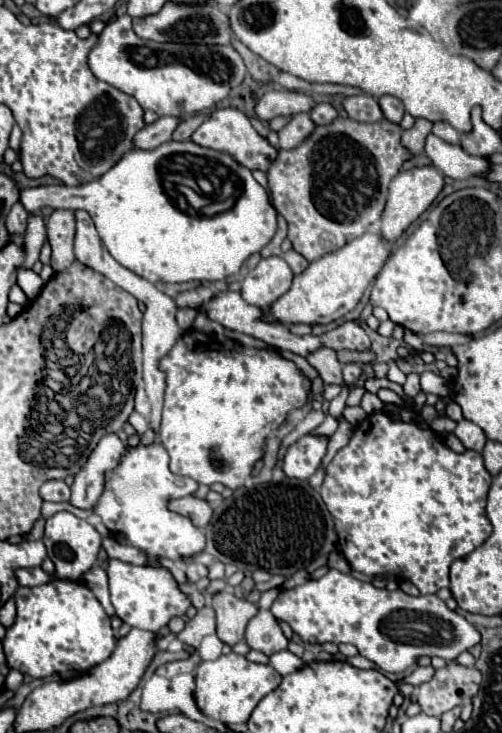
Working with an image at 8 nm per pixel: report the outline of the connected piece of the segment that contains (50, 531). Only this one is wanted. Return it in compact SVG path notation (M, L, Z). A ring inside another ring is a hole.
M57 512L45 524L43 544L47 548L47 556L55 564L55 574L61 580L79 580L81 574L85 574L89 568L97 564L97 556L101 550L101 536L87 520L81 520L71 512Z

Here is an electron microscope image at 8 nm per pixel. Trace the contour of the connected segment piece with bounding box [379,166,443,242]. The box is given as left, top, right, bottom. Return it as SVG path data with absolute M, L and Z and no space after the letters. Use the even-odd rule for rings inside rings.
M421 166L421 168L399 172L389 184L385 210L381 214L379 236L387 242L395 242L409 228L409 224L415 222L431 206L431 202L437 198L441 188L443 188L443 176L437 172L435 166Z

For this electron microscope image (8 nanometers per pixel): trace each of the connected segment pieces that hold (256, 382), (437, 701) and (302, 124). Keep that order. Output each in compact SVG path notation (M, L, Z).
M183 332L175 348L161 360L161 370L167 372L167 390L163 420L159 426L161 444L169 452L169 468L173 474L189 476L199 484L221 482L235 490L243 486L253 464L263 456L265 440L287 418L287 414L307 402L311 382L297 370L291 360L277 356L273 350L229 348L227 352L195 344L195 332Z
M449 662L435 676L417 688L417 698L425 714L441 716L459 706L465 698L473 698L479 692L481 672L475 666L459 666Z
M295 114L277 134L279 134L279 146L285 150L297 148L297 144L301 144L301 140L305 140L305 136L309 136L309 132L313 132L315 124L309 118L309 114Z

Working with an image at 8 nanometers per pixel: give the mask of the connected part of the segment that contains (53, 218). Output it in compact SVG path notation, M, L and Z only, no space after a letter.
M53 210L47 218L47 240L51 244L51 268L55 272L65 270L73 264L73 236L75 236L75 220L71 210Z

